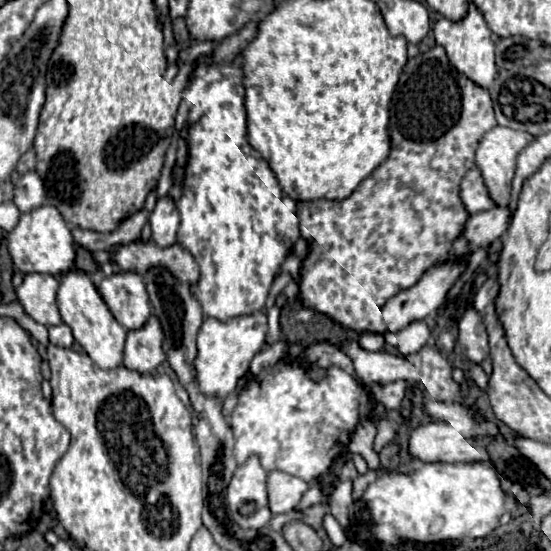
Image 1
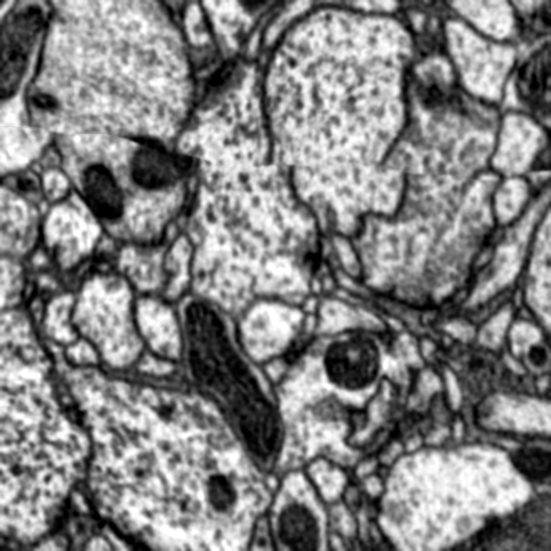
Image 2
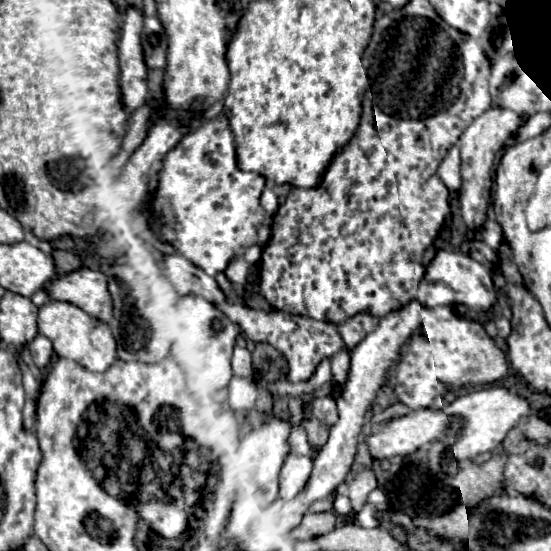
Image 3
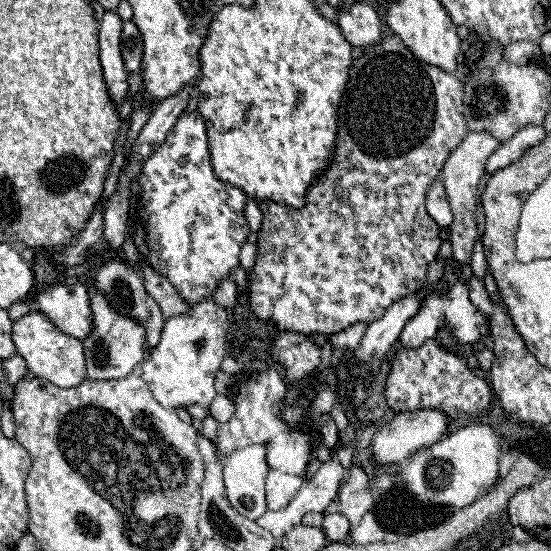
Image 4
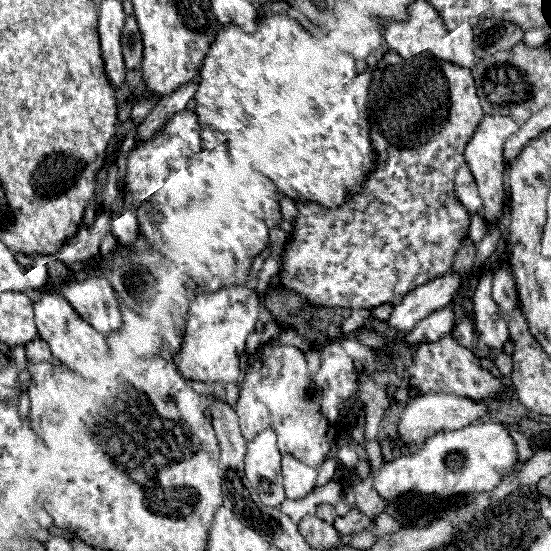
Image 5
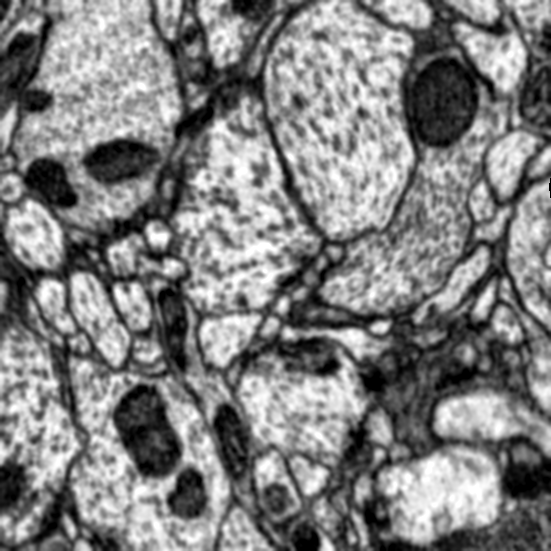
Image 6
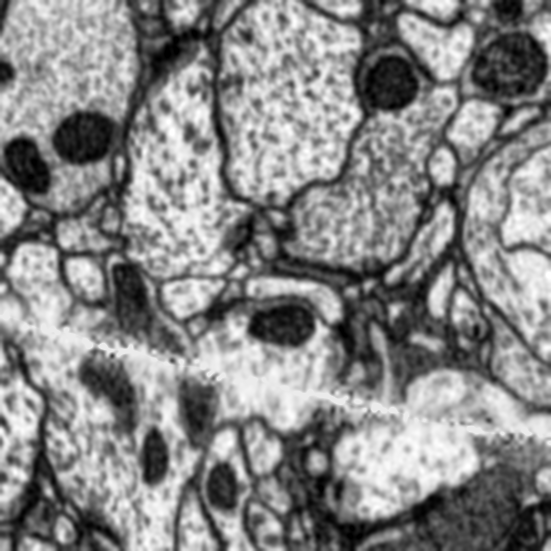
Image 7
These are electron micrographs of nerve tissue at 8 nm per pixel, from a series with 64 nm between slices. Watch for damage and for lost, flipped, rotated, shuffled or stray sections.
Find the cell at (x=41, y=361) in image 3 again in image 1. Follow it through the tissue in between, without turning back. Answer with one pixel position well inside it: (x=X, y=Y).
(x=64, y=336)

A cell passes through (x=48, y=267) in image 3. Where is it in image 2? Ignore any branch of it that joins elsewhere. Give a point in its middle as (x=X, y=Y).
(x=71, y=230)

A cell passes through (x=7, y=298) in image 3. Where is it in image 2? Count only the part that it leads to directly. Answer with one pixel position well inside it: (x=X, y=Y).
(x=55, y=324)

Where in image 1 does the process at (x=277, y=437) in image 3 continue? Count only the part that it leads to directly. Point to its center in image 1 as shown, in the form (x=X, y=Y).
(x=248, y=504)

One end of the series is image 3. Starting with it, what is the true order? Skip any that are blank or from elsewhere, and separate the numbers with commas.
3, 4, 5, 1, 6, 7, 2

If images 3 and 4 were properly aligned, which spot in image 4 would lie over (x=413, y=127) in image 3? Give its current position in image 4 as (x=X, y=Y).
(x=394, y=166)

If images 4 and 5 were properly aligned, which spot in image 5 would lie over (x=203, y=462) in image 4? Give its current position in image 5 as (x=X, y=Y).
(x=224, y=439)

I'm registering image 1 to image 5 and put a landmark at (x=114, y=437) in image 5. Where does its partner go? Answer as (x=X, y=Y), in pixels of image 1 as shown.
(x=115, y=449)

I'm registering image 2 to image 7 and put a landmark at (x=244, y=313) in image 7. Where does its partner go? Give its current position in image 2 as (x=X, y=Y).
(x=320, y=355)

